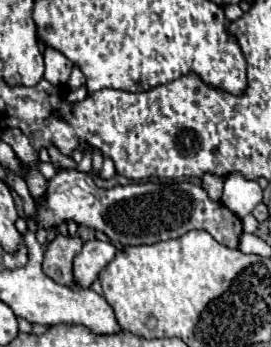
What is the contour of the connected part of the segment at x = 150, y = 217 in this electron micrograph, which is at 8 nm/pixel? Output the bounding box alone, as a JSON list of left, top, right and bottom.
[18,169,242,247]

